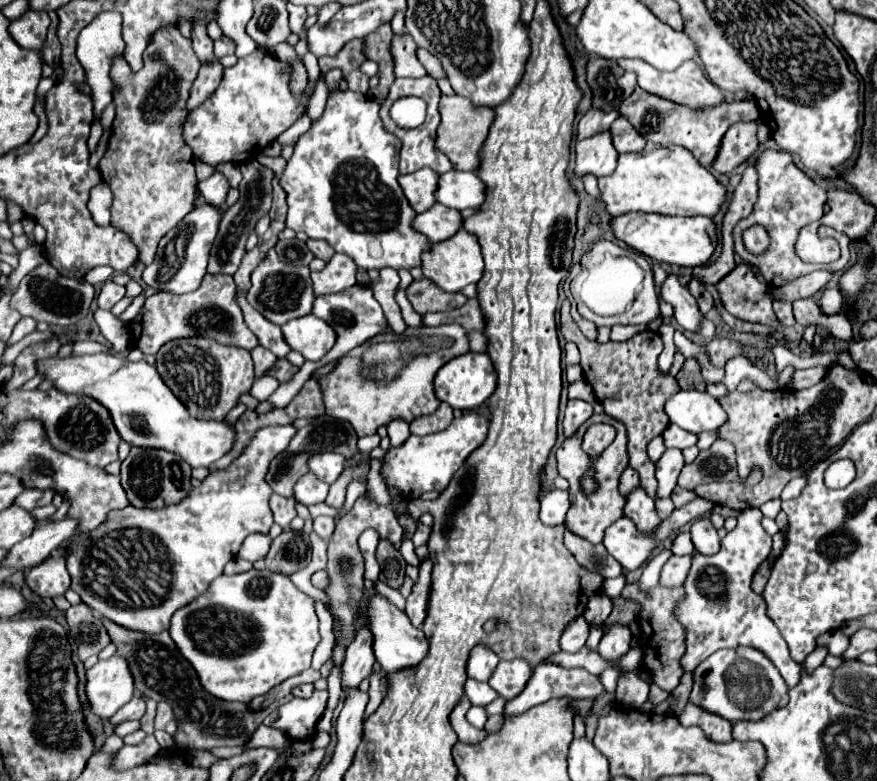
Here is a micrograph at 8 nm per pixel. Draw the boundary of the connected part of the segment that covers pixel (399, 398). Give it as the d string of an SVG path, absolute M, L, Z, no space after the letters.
M443 324L437 328L429 328L429 326L407 328L405 336L439 336L439 338L447 338L447 346L427 356L417 356L411 364L407 364L407 372L399 372L399 376L391 382L377 384L361 376L361 368L363 368L361 354L365 350L365 344L359 348L353 348L347 356L341 356L337 360L337 366L329 374L315 378L319 380L319 386L323 392L323 404L327 408L327 416L333 416L337 420L347 420L355 428L355 434L359 438L377 434L377 430L381 426L387 426L391 420L401 418L405 422L413 422L415 418L433 414L435 408L439 408L439 400L433 394L433 378L437 370L451 358L469 352L467 332L459 324Z

